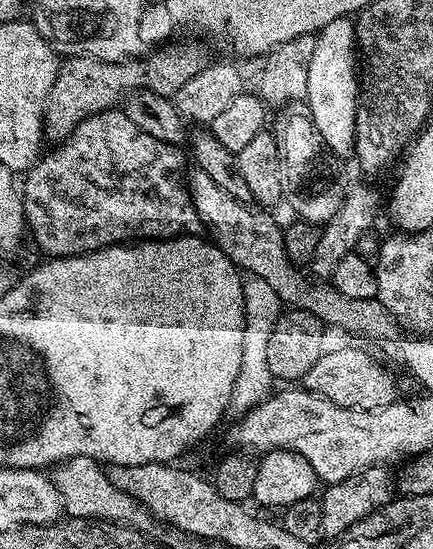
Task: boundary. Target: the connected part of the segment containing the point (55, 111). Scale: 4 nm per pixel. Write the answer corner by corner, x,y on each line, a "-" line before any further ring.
89,57
61,61
60,71
44,108
45,135
49,139
56,138
52,140
63,140
71,134
82,118
113,109
121,101
120,93
124,90
124,78
120,75
120,68
120,62
103,62

